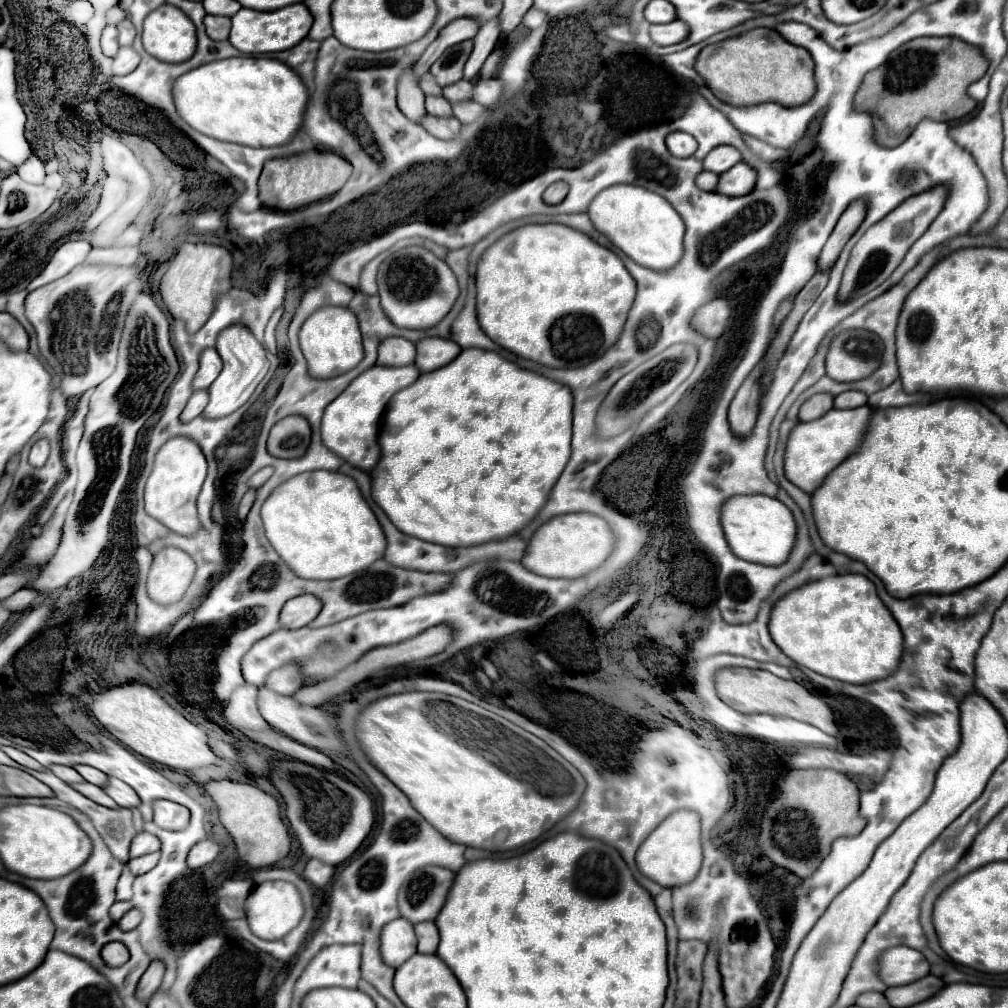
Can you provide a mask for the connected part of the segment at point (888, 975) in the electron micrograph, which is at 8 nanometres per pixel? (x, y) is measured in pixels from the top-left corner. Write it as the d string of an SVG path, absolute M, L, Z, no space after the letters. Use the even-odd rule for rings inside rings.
M908 946L888 948L880 956L880 980L886 986L904 986L930 974L930 964L922 952Z

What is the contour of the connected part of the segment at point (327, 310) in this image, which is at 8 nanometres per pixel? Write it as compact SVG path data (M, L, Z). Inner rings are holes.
M324 306L316 310L300 330L300 348L308 360L308 374L312 378L334 378L356 368L356 362L364 358L362 334L352 310L342 306Z

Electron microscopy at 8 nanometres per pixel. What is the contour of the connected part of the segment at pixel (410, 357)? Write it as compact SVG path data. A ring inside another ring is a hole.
M388 338L380 344L380 366L410 366L416 360L416 344L406 338Z

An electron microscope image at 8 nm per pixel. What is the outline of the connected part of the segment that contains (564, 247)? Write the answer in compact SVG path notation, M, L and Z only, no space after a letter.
M528 224L522 228L512 230L510 234L506 234L504 238L500 238L496 244L492 244L480 258L478 262L478 270L476 270L476 288L478 288L478 322L482 326L482 330L500 346L516 352L522 358L534 360L542 366L550 366L550 368L578 368L578 366L586 366L592 360L600 358L608 348L612 348L626 324L628 312L634 304L636 298L636 280L630 276L630 272L624 268L622 260L608 248L596 244L592 238L588 238L586 234L572 230L568 226L562 224Z

